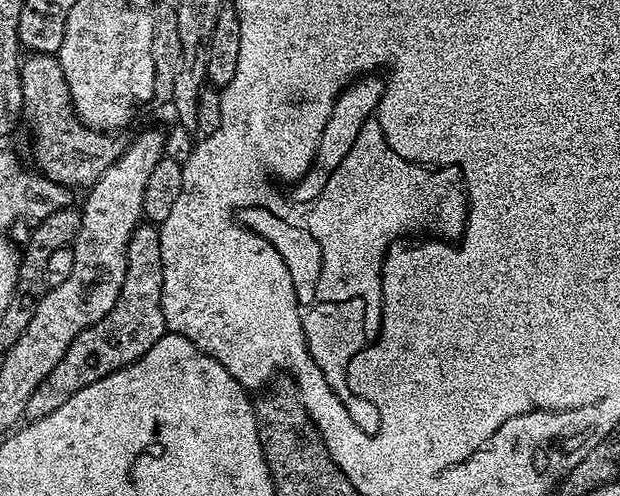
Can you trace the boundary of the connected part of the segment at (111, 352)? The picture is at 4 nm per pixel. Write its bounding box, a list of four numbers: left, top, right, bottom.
[25,224,167,420]

